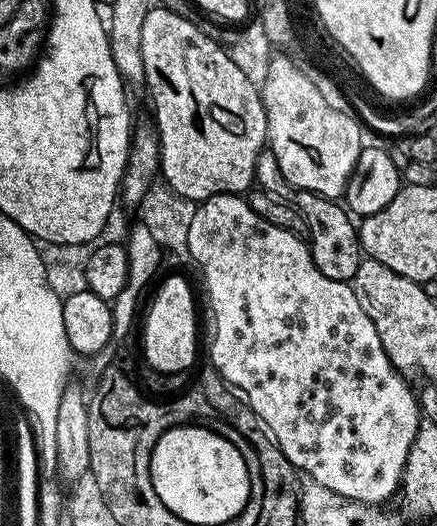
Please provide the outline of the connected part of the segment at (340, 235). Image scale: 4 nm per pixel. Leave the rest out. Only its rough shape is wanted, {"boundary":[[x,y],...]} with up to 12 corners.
{"boundary":[[269,148],[255,182],[309,226],[315,268],[352,283],[363,257],[358,227],[340,201],[296,190]]}

